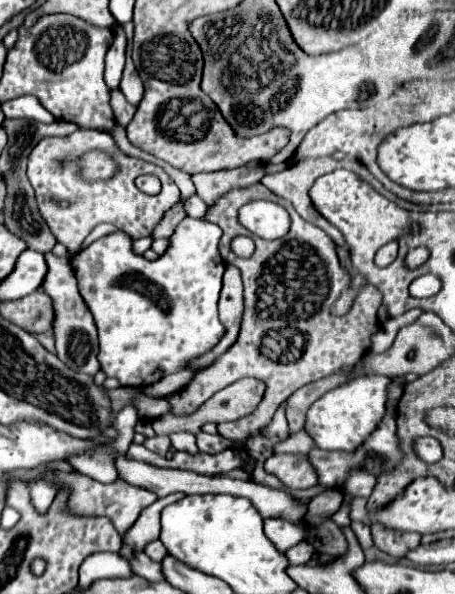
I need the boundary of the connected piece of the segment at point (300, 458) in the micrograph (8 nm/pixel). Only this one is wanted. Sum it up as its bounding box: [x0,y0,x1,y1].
[264,454,318,490]

